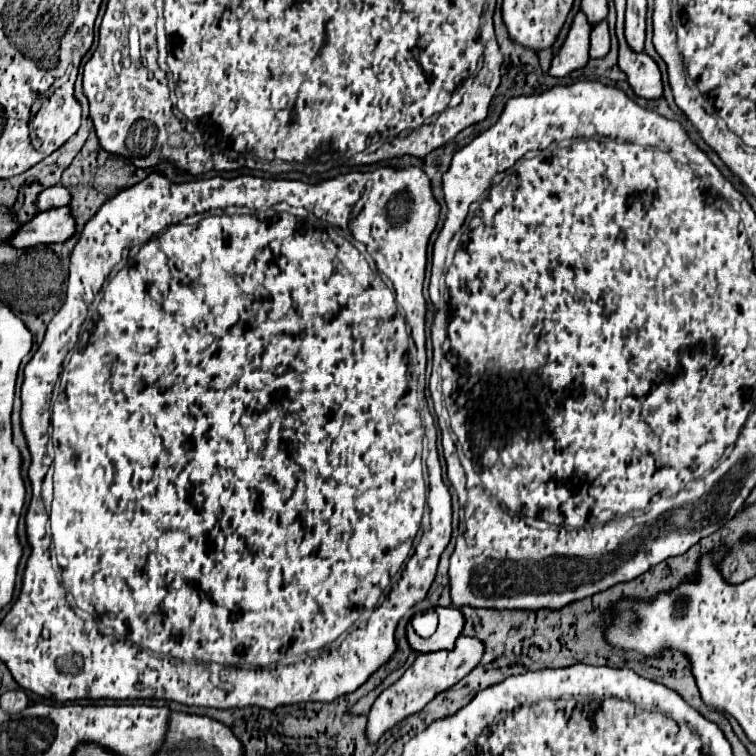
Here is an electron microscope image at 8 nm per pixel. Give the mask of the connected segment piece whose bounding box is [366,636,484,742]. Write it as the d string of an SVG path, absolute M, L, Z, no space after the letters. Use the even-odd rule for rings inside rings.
M460 636L456 640L456 646L452 650L438 650L438 652L428 652L428 654L418 654L414 664L404 672L404 676L386 688L374 702L370 714L368 714L368 730L366 736L370 742L378 742L378 738L390 730L396 722L404 720L406 716L420 712L436 694L448 690L456 682L460 682L482 658L484 646L476 638L466 638Z

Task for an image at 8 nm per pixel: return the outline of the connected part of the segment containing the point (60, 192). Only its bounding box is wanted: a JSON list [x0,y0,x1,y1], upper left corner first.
[38,186,70,210]

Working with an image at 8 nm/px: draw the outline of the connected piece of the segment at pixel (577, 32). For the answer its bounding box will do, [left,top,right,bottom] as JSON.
[548,12,592,78]

